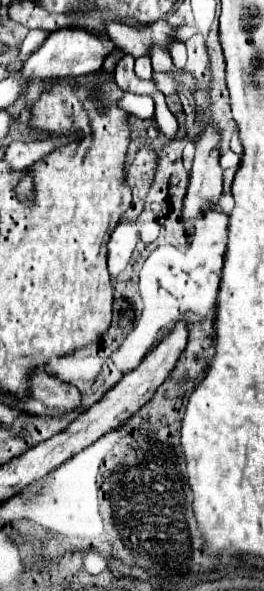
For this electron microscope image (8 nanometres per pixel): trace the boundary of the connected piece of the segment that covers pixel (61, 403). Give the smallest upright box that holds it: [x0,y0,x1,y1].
[16,370,82,418]

